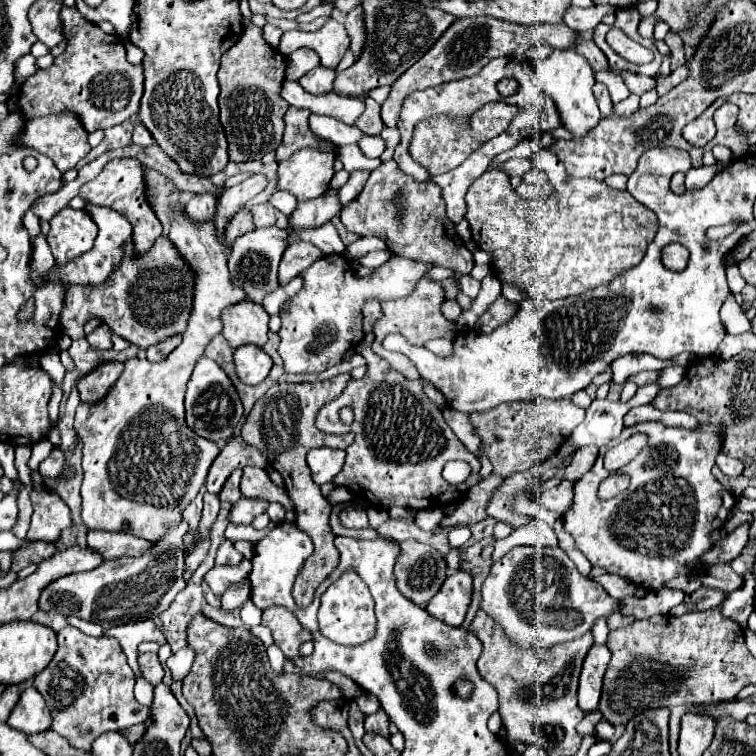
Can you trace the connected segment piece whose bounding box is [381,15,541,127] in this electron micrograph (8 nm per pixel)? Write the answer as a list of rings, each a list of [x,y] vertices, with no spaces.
[[[489,15],[471,17],[471,19],[455,19],[455,23],[451,23],[451,27],[437,39],[437,43],[391,85],[391,93],[385,99],[385,103],[381,105],[383,123],[387,127],[397,125],[401,105],[409,93],[419,91],[419,89],[427,89],[427,87],[435,87],[445,81],[473,77],[495,57],[521,59],[521,55],[531,47],[531,43],[535,43],[535,39],[539,41],[539,37],[541,35],[539,35],[537,27],[523,27],[519,23],[491,19]]]

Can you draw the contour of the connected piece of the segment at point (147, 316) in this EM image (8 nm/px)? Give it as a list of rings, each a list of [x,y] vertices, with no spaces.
[[[159,237],[147,255],[135,255],[131,239],[125,247],[125,259],[121,267],[99,287],[71,287],[65,295],[65,307],[61,313],[61,329],[71,339],[85,337],[83,325],[91,317],[99,317],[107,323],[115,335],[137,347],[151,347],[175,333],[183,333],[193,307],[195,275],[185,265],[167,237]]]

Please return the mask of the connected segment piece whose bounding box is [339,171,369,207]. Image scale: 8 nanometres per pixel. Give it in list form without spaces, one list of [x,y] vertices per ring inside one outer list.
[[[353,171],[353,173],[351,173],[347,185],[339,189],[339,201],[341,201],[343,207],[345,207],[347,203],[351,203],[351,201],[363,191],[367,177],[369,177],[369,171]]]

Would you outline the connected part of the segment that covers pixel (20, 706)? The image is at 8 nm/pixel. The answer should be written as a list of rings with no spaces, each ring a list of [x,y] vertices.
[[[29,687],[21,693],[21,699],[15,705],[15,709],[11,711],[7,723],[13,729],[23,731],[25,735],[41,733],[51,727],[51,713],[45,705],[45,699],[41,697],[41,693],[35,687]]]

